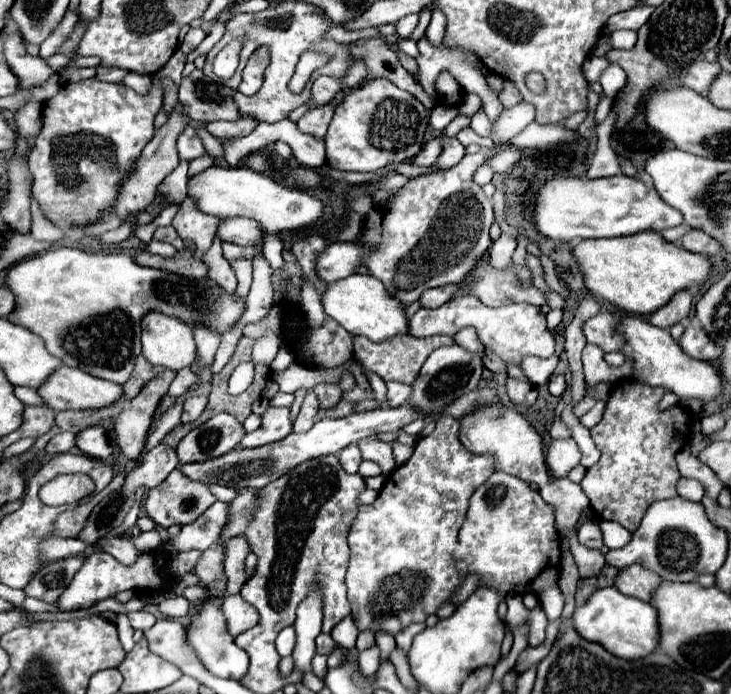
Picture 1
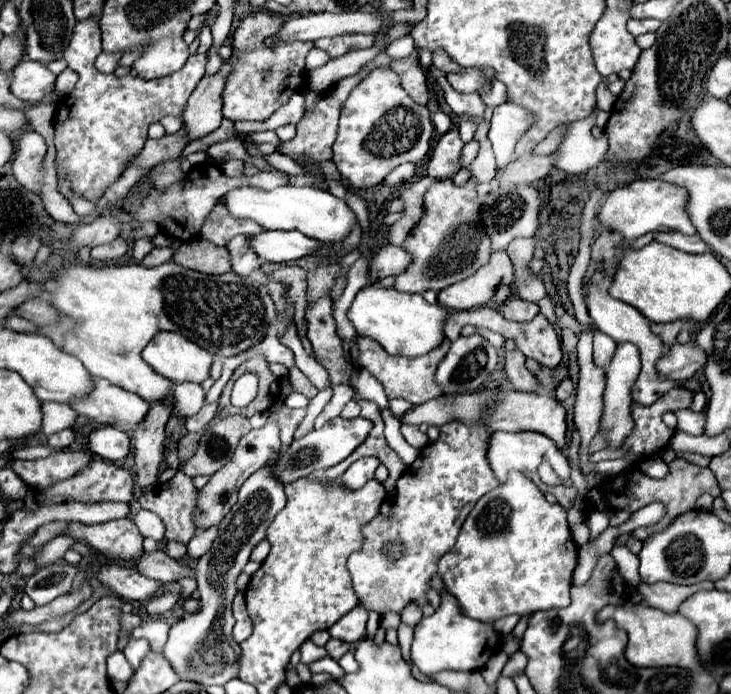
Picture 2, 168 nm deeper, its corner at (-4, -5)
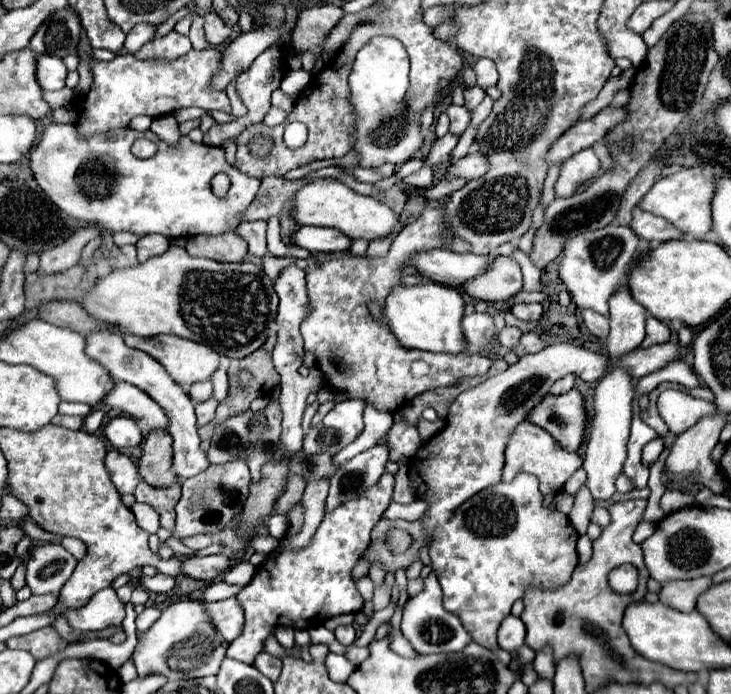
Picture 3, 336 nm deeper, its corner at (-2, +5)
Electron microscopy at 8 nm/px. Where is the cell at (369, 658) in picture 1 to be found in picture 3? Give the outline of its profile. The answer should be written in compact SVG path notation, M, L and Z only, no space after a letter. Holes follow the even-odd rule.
M384 582L381 587L377 588L374 591L373 595L373 605L374 605L374 611L379 611L384 609L391 600L391 591Z

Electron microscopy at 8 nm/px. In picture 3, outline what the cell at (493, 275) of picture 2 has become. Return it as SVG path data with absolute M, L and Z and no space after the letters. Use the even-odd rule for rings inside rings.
M496 256L480 276L464 282L460 288L474 300L484 302L508 300L510 296L522 290L520 266L510 266L512 260L514 258L510 256Z

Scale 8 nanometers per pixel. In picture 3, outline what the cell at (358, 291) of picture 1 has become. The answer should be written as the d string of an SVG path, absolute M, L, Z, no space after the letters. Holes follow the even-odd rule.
M422 282L416 286L394 286L386 296L384 308L378 302L370 302L368 310L376 322L388 326L396 340L404 348L418 348L428 352L452 352L464 350L464 338L460 320L464 314L464 300L456 288L448 288L436 282Z

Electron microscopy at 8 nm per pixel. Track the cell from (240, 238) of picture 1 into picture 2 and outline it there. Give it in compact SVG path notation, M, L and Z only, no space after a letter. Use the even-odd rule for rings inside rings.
M268 230L252 236L252 250L266 262L290 262L310 256L320 248L318 240L304 236L302 232Z

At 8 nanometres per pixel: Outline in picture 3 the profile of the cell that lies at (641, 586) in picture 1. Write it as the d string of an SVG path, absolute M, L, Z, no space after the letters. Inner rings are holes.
M700 576L694 580L674 580L666 586L662 586L662 590L658 592L660 602L664 602L666 606L674 608L674 610L682 610L682 612L690 612L696 608L696 598L712 584L710 576Z

